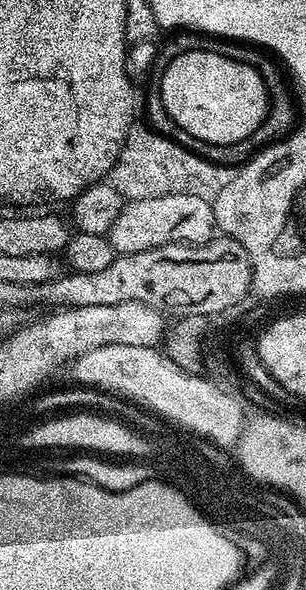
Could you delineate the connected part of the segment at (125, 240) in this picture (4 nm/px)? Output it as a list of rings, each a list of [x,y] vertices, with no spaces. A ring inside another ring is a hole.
[[[164,195],[161,198],[147,198],[146,200],[130,200],[125,209],[115,218],[115,224],[109,230],[109,242],[114,253],[142,252],[168,244],[205,244],[214,239],[215,225],[213,223],[212,203],[203,198],[192,195]]]

